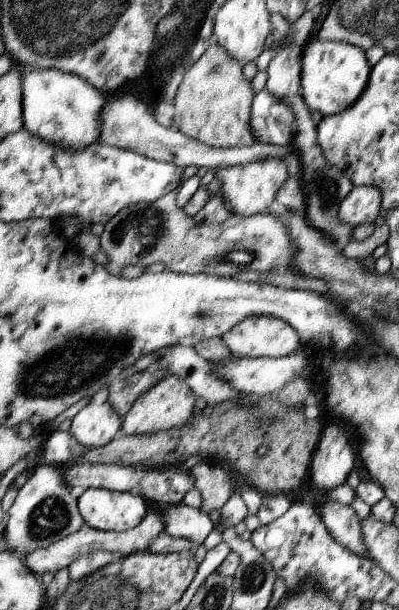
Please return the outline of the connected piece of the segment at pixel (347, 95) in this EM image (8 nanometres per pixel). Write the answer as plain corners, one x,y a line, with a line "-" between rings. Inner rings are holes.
321,40
308,43
303,48
300,94
310,111
320,112
325,117
353,106
366,91
373,74
366,50
353,44

